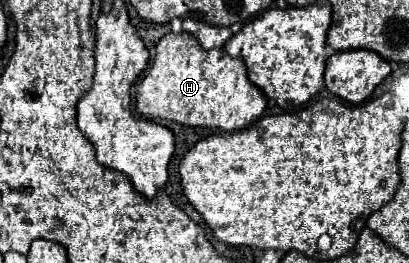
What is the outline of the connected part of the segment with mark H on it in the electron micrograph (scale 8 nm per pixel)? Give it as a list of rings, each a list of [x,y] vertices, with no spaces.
[[[165,34],[155,46],[155,60],[143,76],[137,90],[137,112],[147,120],[173,120],[183,126],[221,128],[225,132],[241,130],[257,120],[267,106],[265,94],[247,78],[247,68],[241,58],[231,58],[225,50],[203,50],[199,42],[187,34]]]

